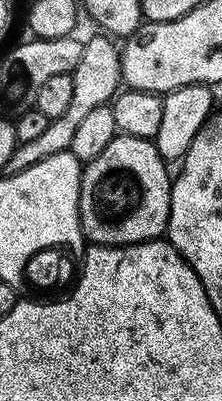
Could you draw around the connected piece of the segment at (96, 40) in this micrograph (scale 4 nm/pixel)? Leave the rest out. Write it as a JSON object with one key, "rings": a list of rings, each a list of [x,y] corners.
{"rings":[[[99,36],[87,38],[84,41],[82,63],[78,63],[78,67],[71,73],[74,79],[74,96],[70,98],[66,112],[63,115],[58,115],[58,119],[49,121],[46,131],[42,131],[42,135],[38,135],[38,139],[34,139],[34,143],[26,143],[22,146],[22,153],[28,156],[29,162],[41,161],[55,153],[67,153],[70,139],[74,139],[74,131],[82,124],[82,119],[86,114],[94,111],[94,107],[109,104],[121,88],[120,49],[118,45],[115,45],[117,42],[111,36]]]}

